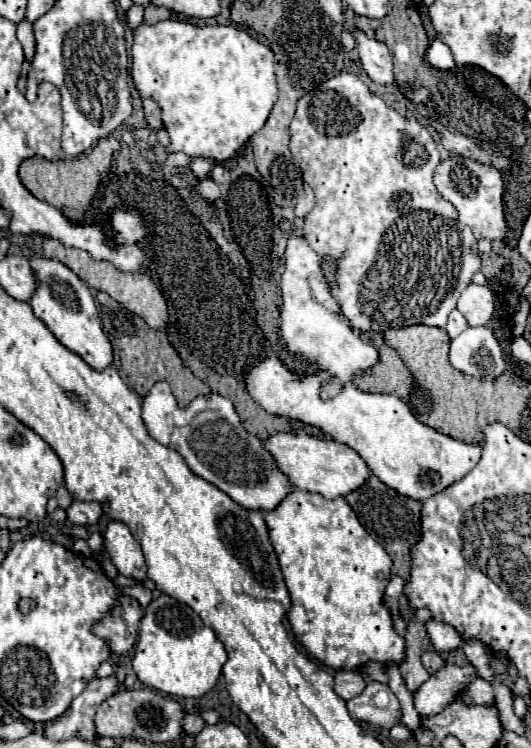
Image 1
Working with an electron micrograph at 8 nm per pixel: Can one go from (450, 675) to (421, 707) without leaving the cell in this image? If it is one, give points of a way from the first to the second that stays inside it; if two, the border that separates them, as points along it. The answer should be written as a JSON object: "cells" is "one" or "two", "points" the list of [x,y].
{"cells":"one","points":[[434,691]]}

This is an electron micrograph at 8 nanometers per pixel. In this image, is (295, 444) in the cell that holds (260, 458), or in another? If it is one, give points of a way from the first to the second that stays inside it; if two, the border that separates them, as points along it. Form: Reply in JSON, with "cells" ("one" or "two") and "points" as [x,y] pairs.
{"cells":"two","points":[[264,442],[266,449],[274,456],[278,469],[288,476],[290,483],[295,488]]}

